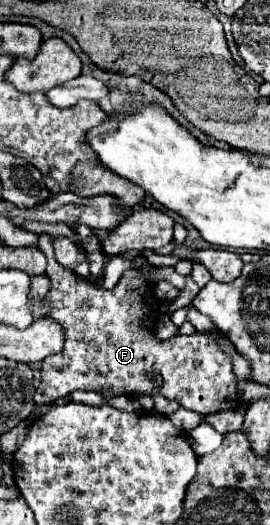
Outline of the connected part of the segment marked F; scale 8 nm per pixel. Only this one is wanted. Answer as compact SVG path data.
M48 253L46 273L50 277L48 299L44 297L44 303L50 307L46 317L62 325L66 339L62 353L42 361L42 383L34 393L36 405L62 399L78 389L112 391L116 397L162 395L202 415L240 405L232 363L206 333L177 335L166 341L156 339L158 297L138 271L124 273L110 291L76 275L60 265L54 253Z

